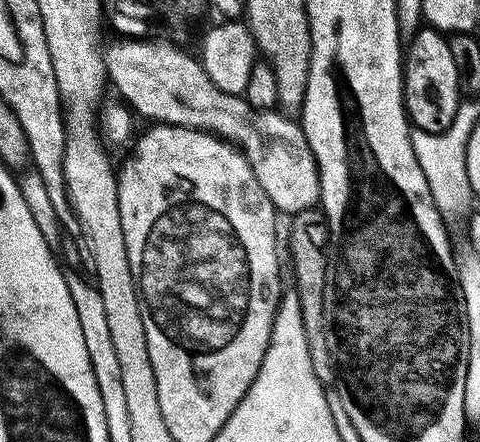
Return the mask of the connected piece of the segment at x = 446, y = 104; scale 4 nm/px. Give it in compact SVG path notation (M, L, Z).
M423 27L414 37L414 42L409 42L408 52L404 57L404 88L406 91L406 115L414 129L428 131L429 133L443 133L452 127L456 119L456 111L464 100L460 87L460 75L456 71L456 59L452 59L450 42L443 34L431 27Z

